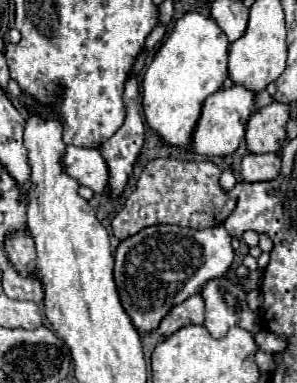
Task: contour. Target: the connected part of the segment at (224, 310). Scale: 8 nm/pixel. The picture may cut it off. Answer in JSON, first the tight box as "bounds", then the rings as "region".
{"bounds":[201,278,261,338],"region":[[[227,278],[209,280],[203,286],[201,294],[205,298],[205,328],[209,330],[209,334],[213,338],[223,338],[231,326],[241,326],[241,328],[245,328],[252,334],[256,334],[261,330],[258,316],[247,307],[247,300],[245,300],[247,292],[243,288],[239,288],[237,284],[229,282]]]}

